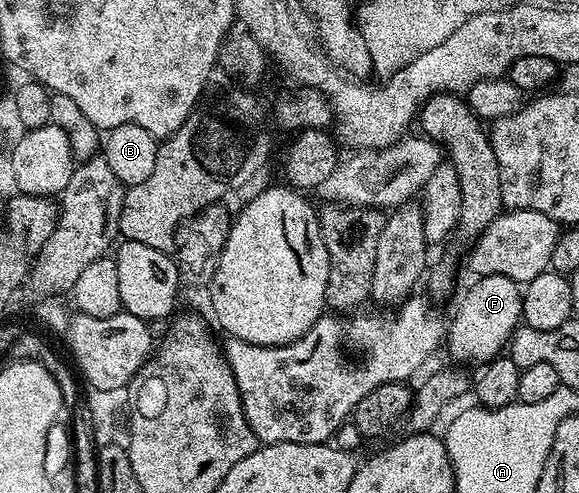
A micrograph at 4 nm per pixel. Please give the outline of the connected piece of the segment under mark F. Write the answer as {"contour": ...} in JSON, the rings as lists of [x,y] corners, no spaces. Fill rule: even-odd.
{"contour":[[[502,274],[482,276],[471,281],[472,289],[460,300],[456,317],[446,328],[446,352],[461,365],[477,364],[483,366],[495,360],[507,349],[516,329],[521,327],[524,311],[524,293],[521,285],[515,284]],[[464,363],[464,364],[463,364]]]}

